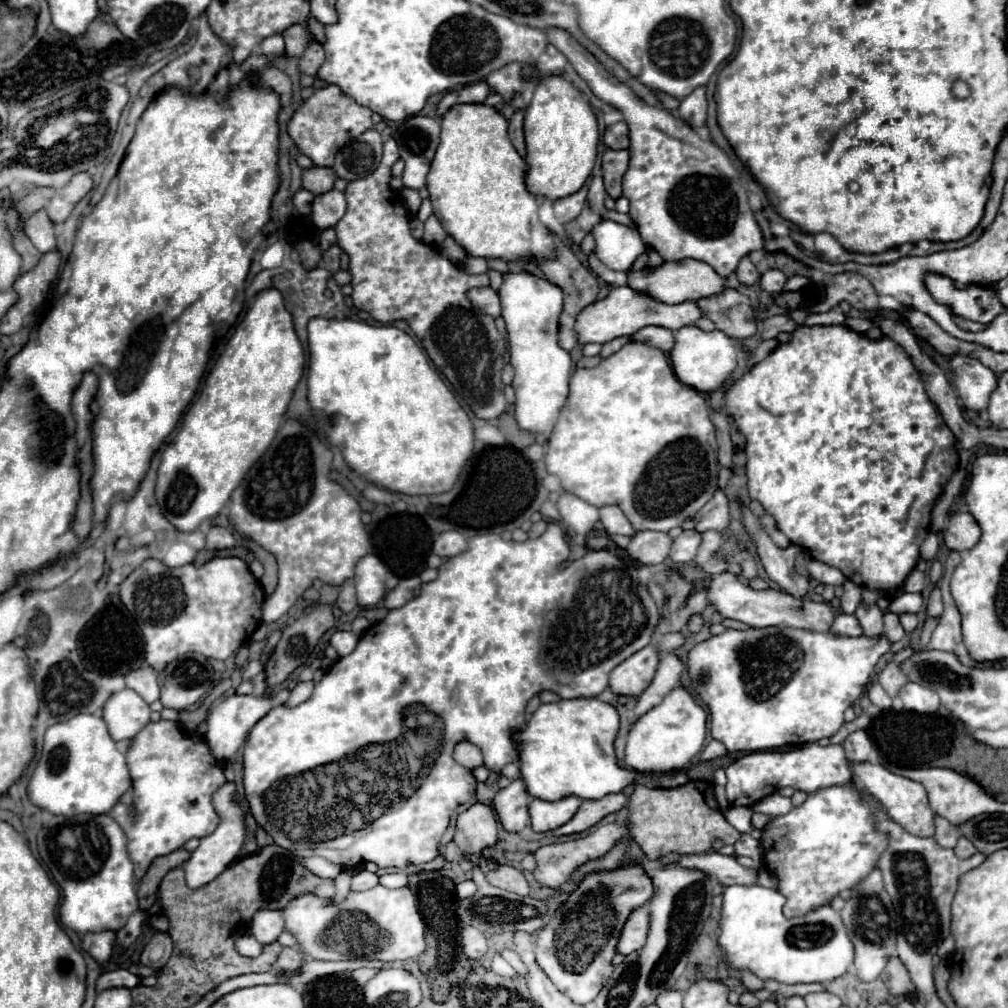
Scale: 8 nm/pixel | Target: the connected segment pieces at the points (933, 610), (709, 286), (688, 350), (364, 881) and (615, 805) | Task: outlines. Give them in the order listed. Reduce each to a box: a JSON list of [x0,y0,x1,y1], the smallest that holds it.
[[927,587,943,619],[627,259,725,303],[671,325,737,393],[351,871,379,891],[555,793,627,835]]

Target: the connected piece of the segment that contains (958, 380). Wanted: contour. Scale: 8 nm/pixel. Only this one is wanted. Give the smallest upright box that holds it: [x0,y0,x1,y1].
[951,355,997,413]

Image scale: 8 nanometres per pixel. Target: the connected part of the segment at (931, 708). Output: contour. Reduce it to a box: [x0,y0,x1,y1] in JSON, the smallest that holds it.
[899,683,939,713]

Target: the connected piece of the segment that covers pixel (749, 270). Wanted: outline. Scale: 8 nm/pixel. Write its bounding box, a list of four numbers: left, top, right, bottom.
[735,257,759,285]

